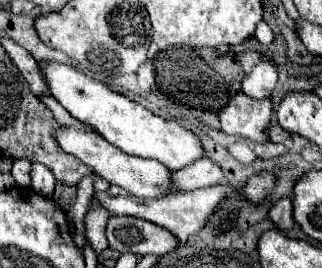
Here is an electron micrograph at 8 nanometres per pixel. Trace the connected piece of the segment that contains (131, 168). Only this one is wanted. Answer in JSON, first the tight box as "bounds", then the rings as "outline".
{"bounds":[55,127,177,199],"outline":[[[63,127],[63,129],[55,131],[55,137],[57,137],[59,145],[63,147],[63,151],[75,155],[85,165],[93,167],[93,171],[97,175],[101,175],[103,179],[107,179],[111,185],[123,187],[131,195],[137,195],[141,199],[153,199],[153,197],[161,199],[161,195],[169,195],[169,193],[177,191],[169,183],[171,171],[163,163],[157,163],[155,159],[143,159],[143,157],[127,155],[119,147],[113,147],[107,139],[101,139],[101,135],[97,135],[97,133],[87,133],[87,131],[81,131],[81,129]]]}

